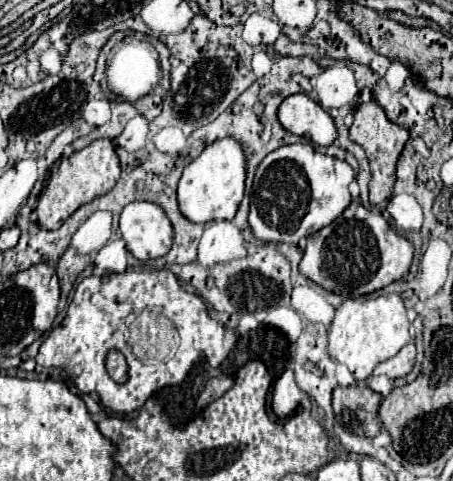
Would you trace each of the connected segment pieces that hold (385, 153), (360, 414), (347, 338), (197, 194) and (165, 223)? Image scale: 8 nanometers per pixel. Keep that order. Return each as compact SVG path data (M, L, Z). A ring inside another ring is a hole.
M368 101L368 103L362 103L362 105L356 107L354 123L350 127L350 139L364 147L364 151L368 155L368 161L370 161L370 169L372 169L370 203L372 205L384 205L392 195L392 187L394 187L394 181L396 181L396 161L398 161L406 141L410 139L410 133L404 127L392 123L386 117L384 109L376 101Z
M336 387L332 393L332 407L336 421L354 435L374 437L382 431L382 423L378 419L382 395L374 393L368 387Z
M398 293L388 295L363 295L360 299L346 299L338 309L336 317L328 327L328 349L330 355L346 365L356 381L370 377L372 369L394 357L404 345L410 343L408 317L404 301Z
M224 137L206 145L204 151L186 165L178 183L178 205L186 219L206 223L214 219L232 219L246 189L246 155L238 139Z
M136 201L124 207L120 215L120 233L122 239L126 241L126 249L136 257L136 259L156 259L168 253L172 245L172 223L164 215L164 209L152 201Z

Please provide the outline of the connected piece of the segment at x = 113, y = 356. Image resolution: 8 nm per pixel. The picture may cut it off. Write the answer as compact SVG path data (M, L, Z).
M110 351L110 355L106 357L106 369L110 373L112 380L117 383L124 383L128 379L128 367L126 367L126 359L120 351Z

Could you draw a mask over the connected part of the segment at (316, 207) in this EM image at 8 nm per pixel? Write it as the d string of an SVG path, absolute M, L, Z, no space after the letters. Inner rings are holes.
M284 145L268 153L260 163L250 201L250 229L266 243L298 243L322 227L330 225L350 205L348 185L354 181L354 169L336 157L318 153L312 145Z

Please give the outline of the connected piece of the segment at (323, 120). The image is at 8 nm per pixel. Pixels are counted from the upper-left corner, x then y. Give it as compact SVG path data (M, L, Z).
M302 93L290 95L282 101L278 119L286 131L304 135L322 147L332 145L338 135L334 119L316 101Z

